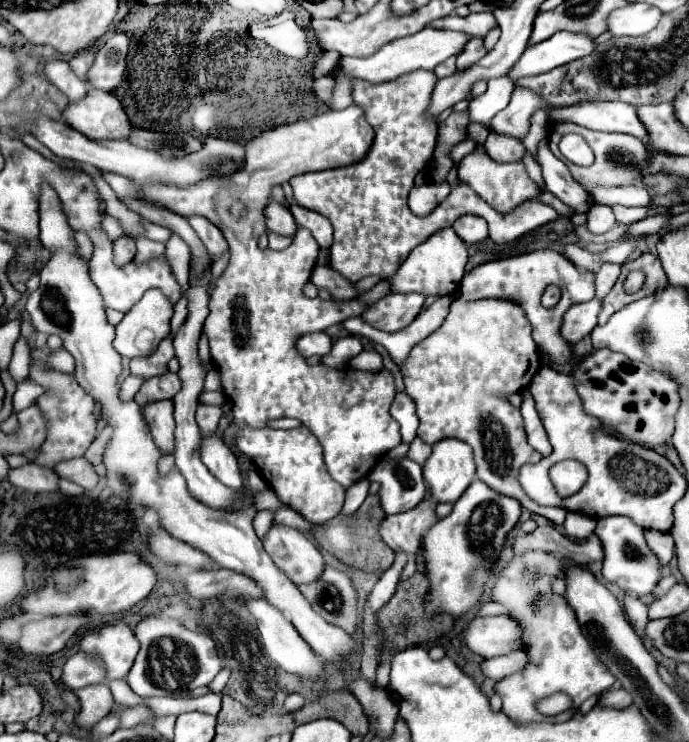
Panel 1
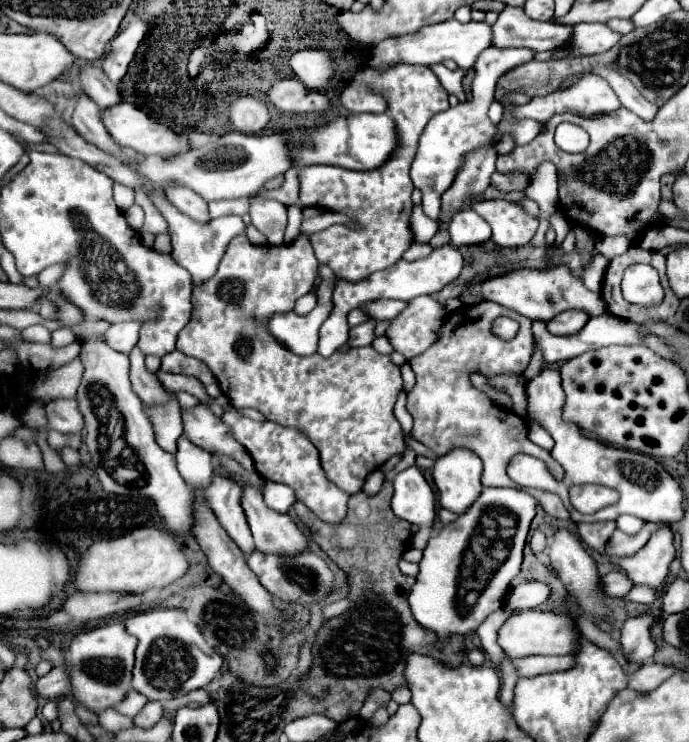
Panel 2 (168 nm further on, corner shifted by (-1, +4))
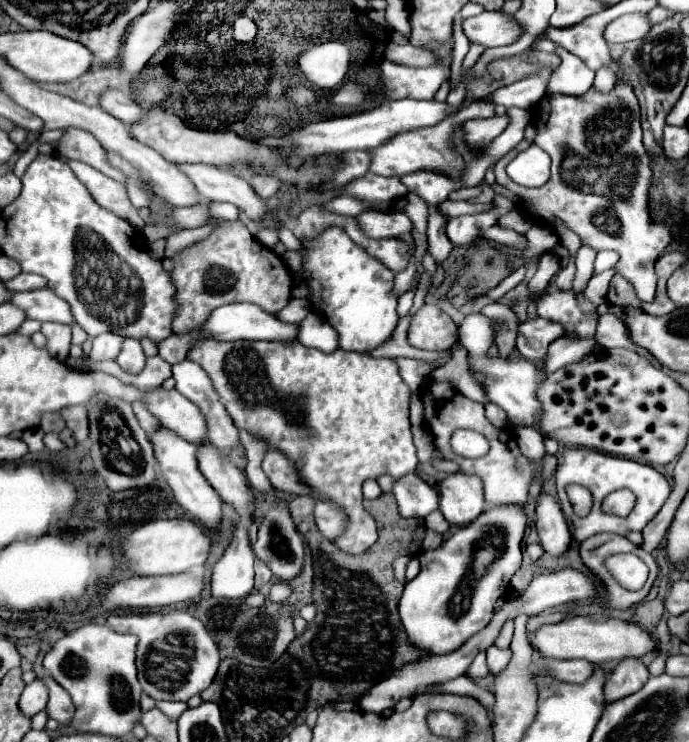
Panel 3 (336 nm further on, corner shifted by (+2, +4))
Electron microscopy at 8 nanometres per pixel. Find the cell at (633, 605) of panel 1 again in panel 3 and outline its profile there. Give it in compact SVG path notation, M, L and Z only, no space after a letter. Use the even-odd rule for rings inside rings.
M625 658L617 664L617 668L611 672L609 680L605 682L605 704L621 700L645 686L649 680L647 666L637 658Z

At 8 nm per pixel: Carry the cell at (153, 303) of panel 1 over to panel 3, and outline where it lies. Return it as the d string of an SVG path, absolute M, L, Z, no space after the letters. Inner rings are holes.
M105 332L101 336L97 336L93 340L93 348L91 348L91 354L89 358L91 360L115 360L119 350L121 350L121 344L123 344L125 338L113 334L113 332Z

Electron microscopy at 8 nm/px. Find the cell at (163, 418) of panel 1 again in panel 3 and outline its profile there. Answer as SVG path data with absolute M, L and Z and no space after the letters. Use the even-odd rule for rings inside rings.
M127 338L127 340L123 342L123 346L121 346L121 352L119 352L119 356L115 358L115 362L117 362L123 370L127 370L127 372L131 372L131 374L139 374L139 372L143 370L143 366L145 366L145 354L143 354L143 348L141 348L139 340Z

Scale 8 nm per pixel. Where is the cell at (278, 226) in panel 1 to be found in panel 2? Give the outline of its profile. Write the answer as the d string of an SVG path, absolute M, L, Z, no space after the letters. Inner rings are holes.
M250 200L252 224L268 238L268 244L282 244L286 230L286 206L278 200Z

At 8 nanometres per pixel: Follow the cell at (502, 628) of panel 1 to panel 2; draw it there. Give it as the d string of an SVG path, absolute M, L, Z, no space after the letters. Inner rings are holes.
M524 610L512 614L498 630L498 646L510 658L522 658L532 654L574 654L578 640L582 636L576 632L574 622L566 616L556 616L540 610Z

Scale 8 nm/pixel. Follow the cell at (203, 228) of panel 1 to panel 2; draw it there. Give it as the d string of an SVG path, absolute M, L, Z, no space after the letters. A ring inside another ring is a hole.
M166 184L164 186L168 200L182 212L188 214L196 222L210 222L210 212L208 212L208 202L200 198L194 190L184 188L180 184Z

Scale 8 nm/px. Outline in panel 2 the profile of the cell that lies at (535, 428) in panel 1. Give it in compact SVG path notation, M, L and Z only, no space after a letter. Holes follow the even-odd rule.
M534 420L528 422L528 440L532 440L534 444L538 444L540 448L546 448L546 450L552 450L552 446L554 446L552 436Z

